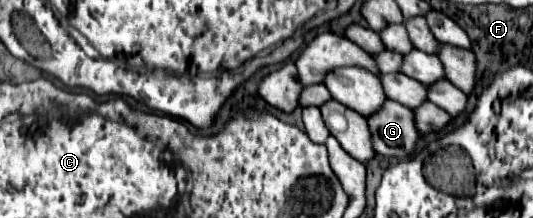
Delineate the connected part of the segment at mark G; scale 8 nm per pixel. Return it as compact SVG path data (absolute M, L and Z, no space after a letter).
M386 101L376 113L368 117L372 147L384 157L410 157L418 141L414 127L414 113L396 101Z

